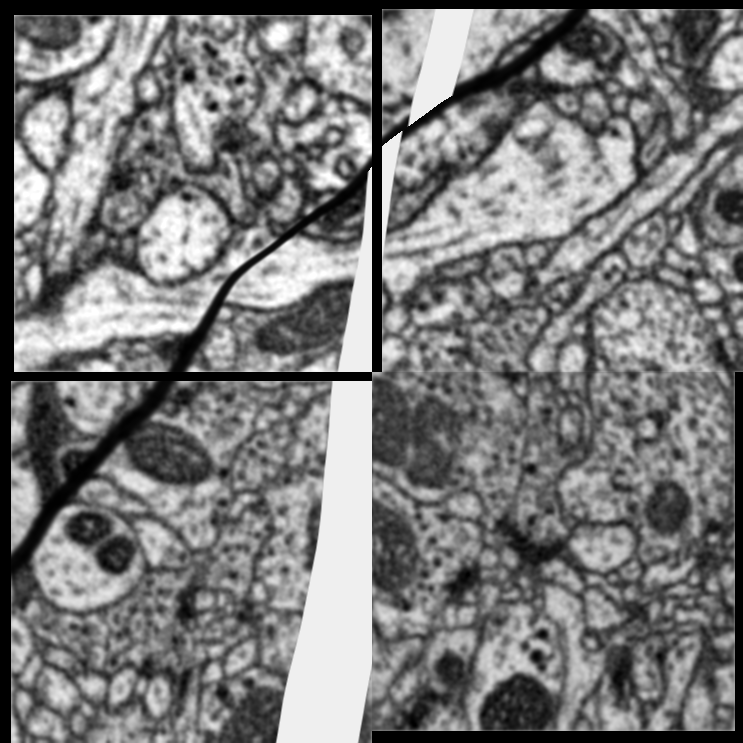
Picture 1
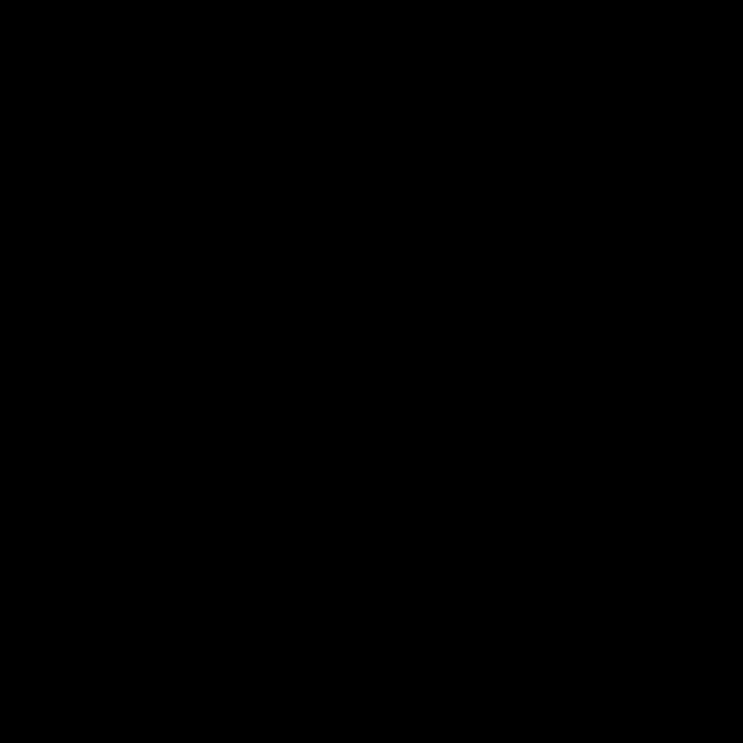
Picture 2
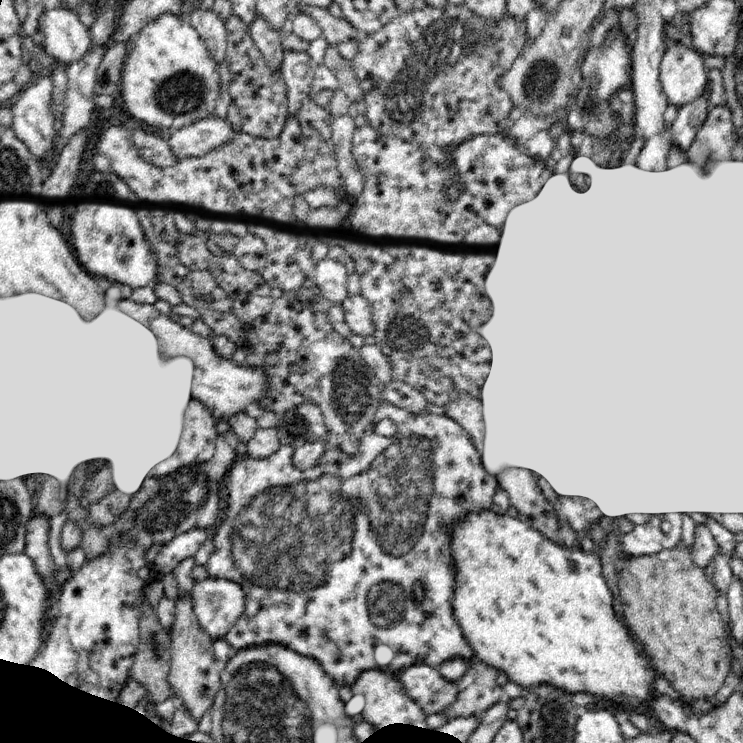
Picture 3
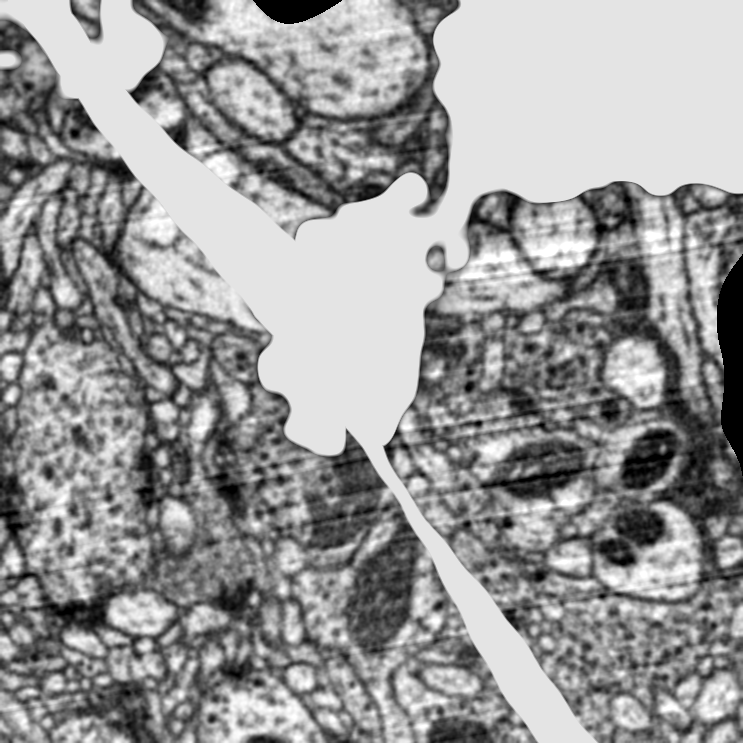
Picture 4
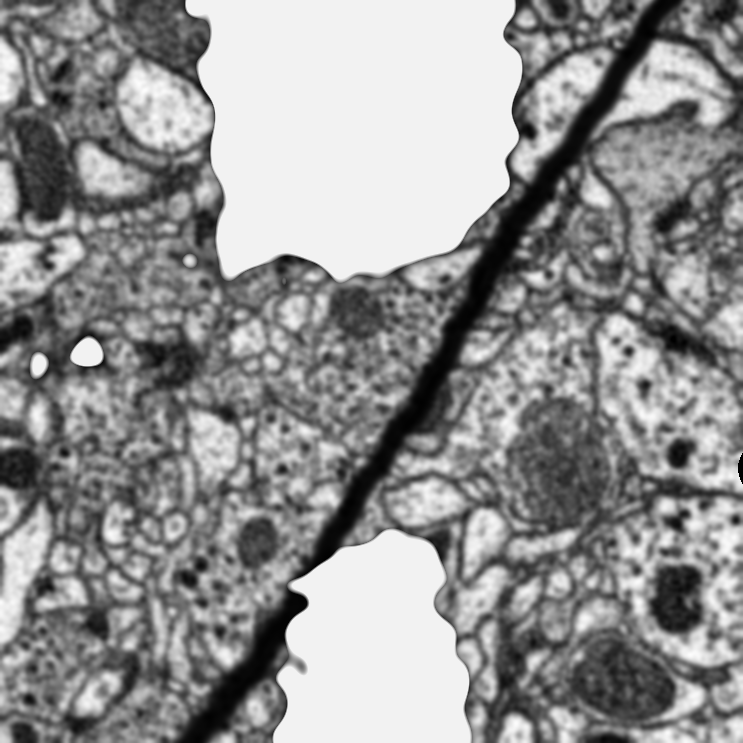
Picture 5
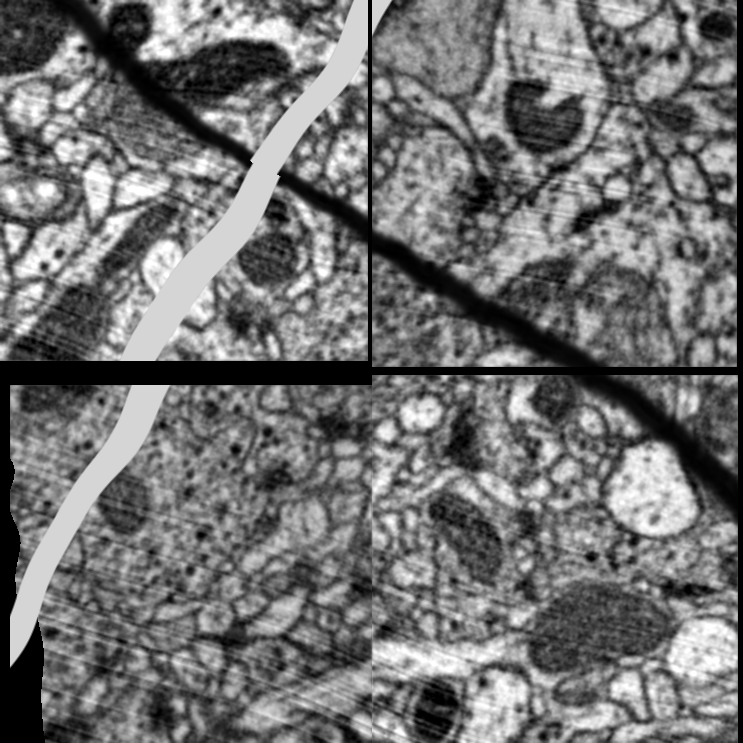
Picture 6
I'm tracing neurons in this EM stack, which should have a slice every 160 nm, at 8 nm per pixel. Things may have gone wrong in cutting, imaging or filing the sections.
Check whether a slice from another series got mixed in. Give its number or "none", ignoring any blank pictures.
none

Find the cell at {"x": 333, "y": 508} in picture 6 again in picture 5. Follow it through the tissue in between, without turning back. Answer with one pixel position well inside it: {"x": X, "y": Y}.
{"x": 382, "y": 369}

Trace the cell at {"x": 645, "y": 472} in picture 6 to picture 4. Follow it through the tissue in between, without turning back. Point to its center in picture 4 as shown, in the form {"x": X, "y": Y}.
{"x": 549, "y": 221}

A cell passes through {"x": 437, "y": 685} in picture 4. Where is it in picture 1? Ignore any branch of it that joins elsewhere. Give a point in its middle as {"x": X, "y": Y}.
{"x": 242, "y": 657}

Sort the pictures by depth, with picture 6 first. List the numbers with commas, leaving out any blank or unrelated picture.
6, 5, 3, 1, 4

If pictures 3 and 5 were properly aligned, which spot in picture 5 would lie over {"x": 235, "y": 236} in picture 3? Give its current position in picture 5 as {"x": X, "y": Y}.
{"x": 146, "y": 324}

